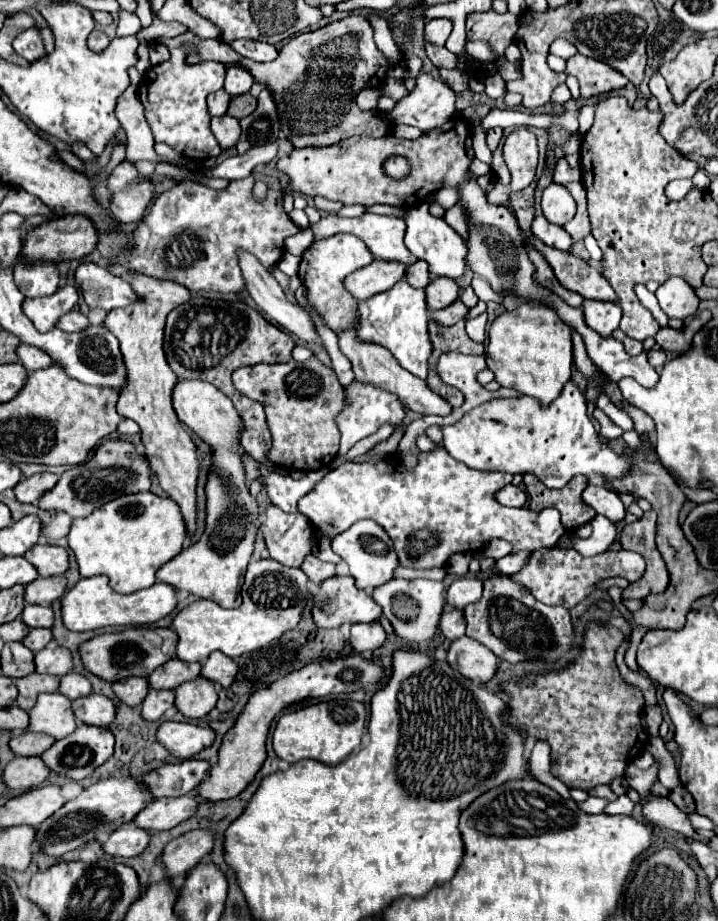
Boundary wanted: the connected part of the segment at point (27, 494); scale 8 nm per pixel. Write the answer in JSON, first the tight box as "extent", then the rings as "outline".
{"extent":[15,473,59,503],"outline":[[[41,473],[41,475],[27,477],[17,483],[15,497],[21,503],[37,503],[43,497],[43,493],[47,493],[49,489],[55,487],[57,481],[59,481],[59,475],[55,475],[55,473]]]}

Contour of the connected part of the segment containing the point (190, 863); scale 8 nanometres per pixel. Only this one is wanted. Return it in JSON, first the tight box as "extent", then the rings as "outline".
{"extent":[163,829,215,879],"outline":[[[211,829],[189,831],[173,839],[163,851],[165,877],[177,879],[179,875],[191,871],[197,863],[201,863],[209,855],[209,851],[213,849],[213,841],[215,841],[215,831]]]}

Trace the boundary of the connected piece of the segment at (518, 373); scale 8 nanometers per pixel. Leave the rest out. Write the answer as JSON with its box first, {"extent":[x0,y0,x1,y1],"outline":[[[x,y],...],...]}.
{"extent":[487,303,573,405],"outline":[[[523,303],[513,311],[499,315],[489,329],[487,367],[495,373],[501,387],[513,387],[521,395],[535,397],[541,405],[549,405],[559,397],[563,385],[571,379],[573,347],[571,329],[545,305]]]}

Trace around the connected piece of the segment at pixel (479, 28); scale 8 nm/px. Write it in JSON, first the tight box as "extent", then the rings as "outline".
{"extent":[467,13,517,61],"outline":[[[471,13],[467,15],[467,39],[487,41],[497,55],[495,61],[505,57],[505,49],[513,43],[517,33],[517,15],[513,13]]]}

